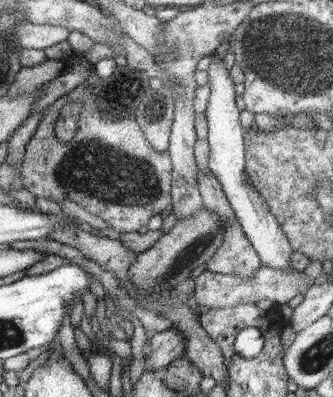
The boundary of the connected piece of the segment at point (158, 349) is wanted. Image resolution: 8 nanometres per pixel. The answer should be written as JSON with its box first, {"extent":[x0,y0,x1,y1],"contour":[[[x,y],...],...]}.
{"extent":[145,329,186,370],"contour":[[[167,329],[150,334],[145,348],[147,370],[168,366],[175,358],[185,354],[186,337],[178,329]]]}

